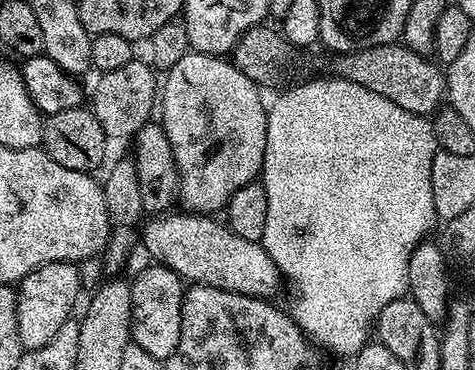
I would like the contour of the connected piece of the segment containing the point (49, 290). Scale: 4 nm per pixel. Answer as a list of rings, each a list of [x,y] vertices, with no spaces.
[[[54,262],[45,264],[23,277],[17,286],[17,324],[21,332],[21,344],[28,350],[36,350],[61,329],[67,319],[72,317],[75,301],[79,298],[79,270],[73,262]]]

